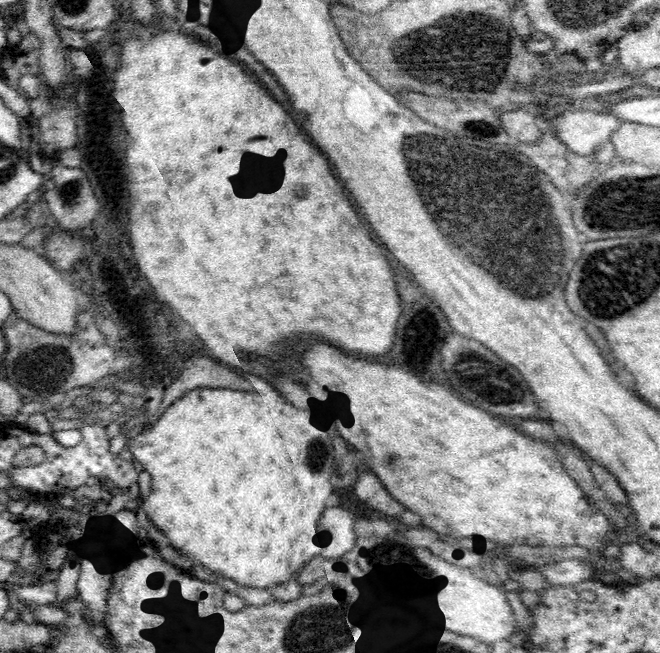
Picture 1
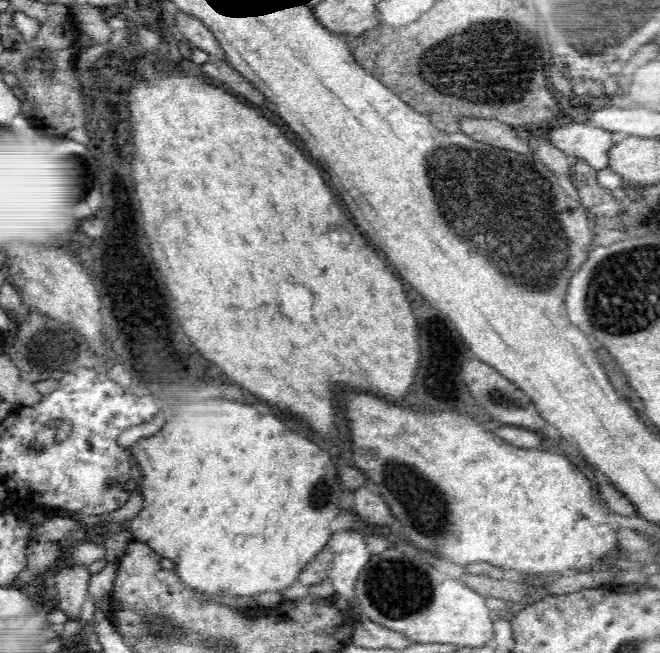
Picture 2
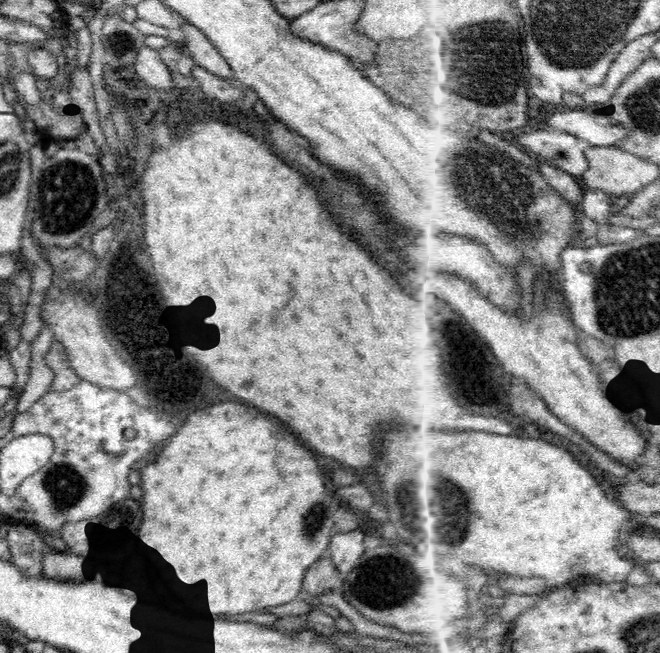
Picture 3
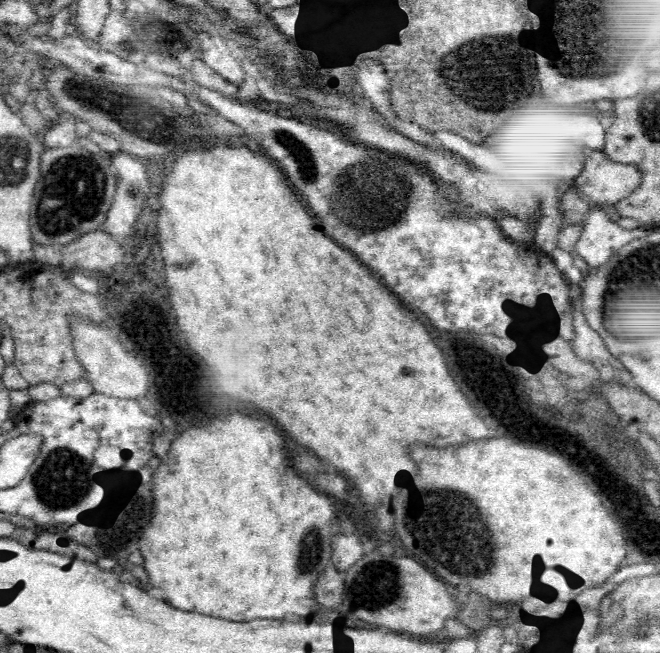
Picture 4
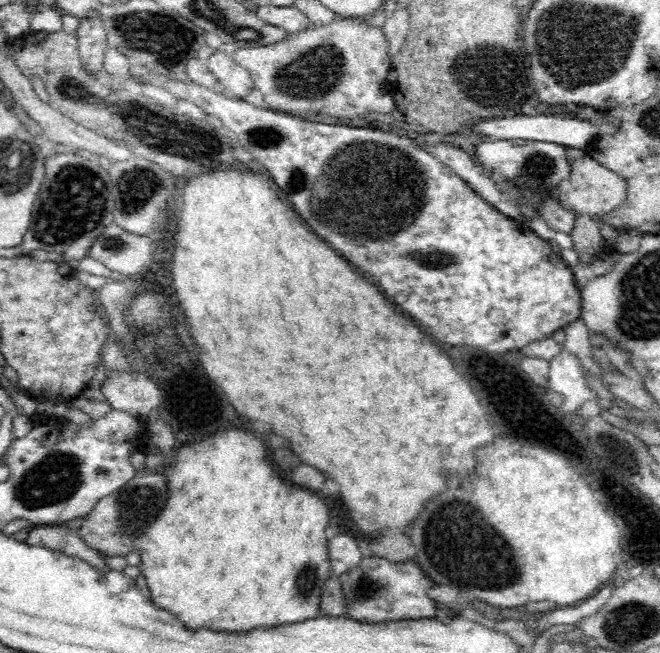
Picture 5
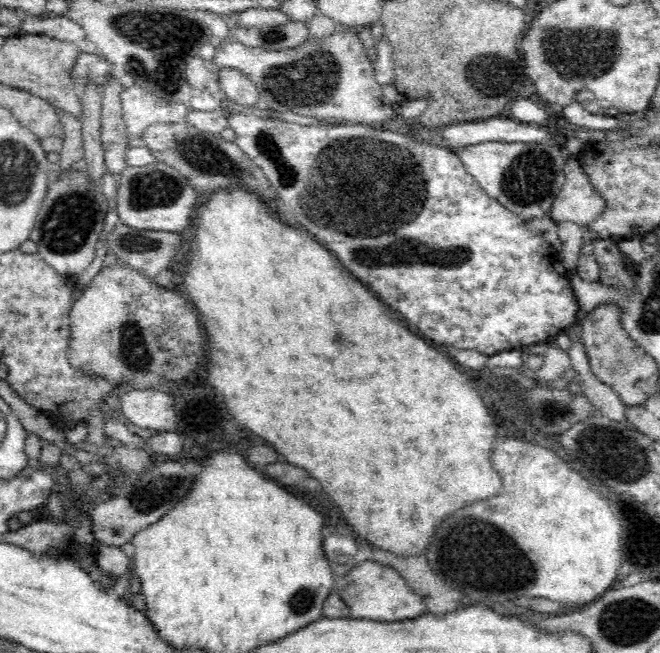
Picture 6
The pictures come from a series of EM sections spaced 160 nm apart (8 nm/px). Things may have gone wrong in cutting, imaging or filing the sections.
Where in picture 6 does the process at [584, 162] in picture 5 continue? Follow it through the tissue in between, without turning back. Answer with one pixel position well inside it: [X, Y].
[578, 202]

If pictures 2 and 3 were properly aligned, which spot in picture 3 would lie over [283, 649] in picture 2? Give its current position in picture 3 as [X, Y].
[279, 648]

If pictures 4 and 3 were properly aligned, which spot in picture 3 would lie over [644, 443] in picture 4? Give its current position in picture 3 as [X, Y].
[641, 437]

